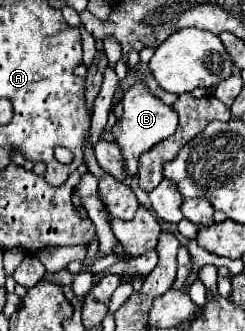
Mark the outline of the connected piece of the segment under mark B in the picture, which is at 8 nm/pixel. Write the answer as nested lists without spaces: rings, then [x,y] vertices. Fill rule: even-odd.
[[[135,82],[123,96],[123,118],[119,124],[113,126],[113,140],[119,144],[125,162],[127,162],[127,172],[129,176],[137,174],[139,170],[139,158],[141,154],[145,154],[149,148],[153,148],[155,144],[163,142],[165,138],[169,138],[175,130],[177,130],[177,112],[163,104],[149,88],[145,82]]]

